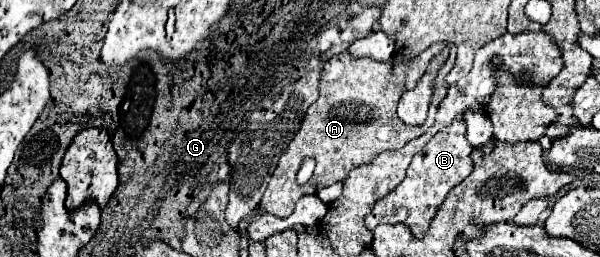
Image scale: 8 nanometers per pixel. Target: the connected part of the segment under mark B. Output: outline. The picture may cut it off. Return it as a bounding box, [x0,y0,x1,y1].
[364,116,474,238]

